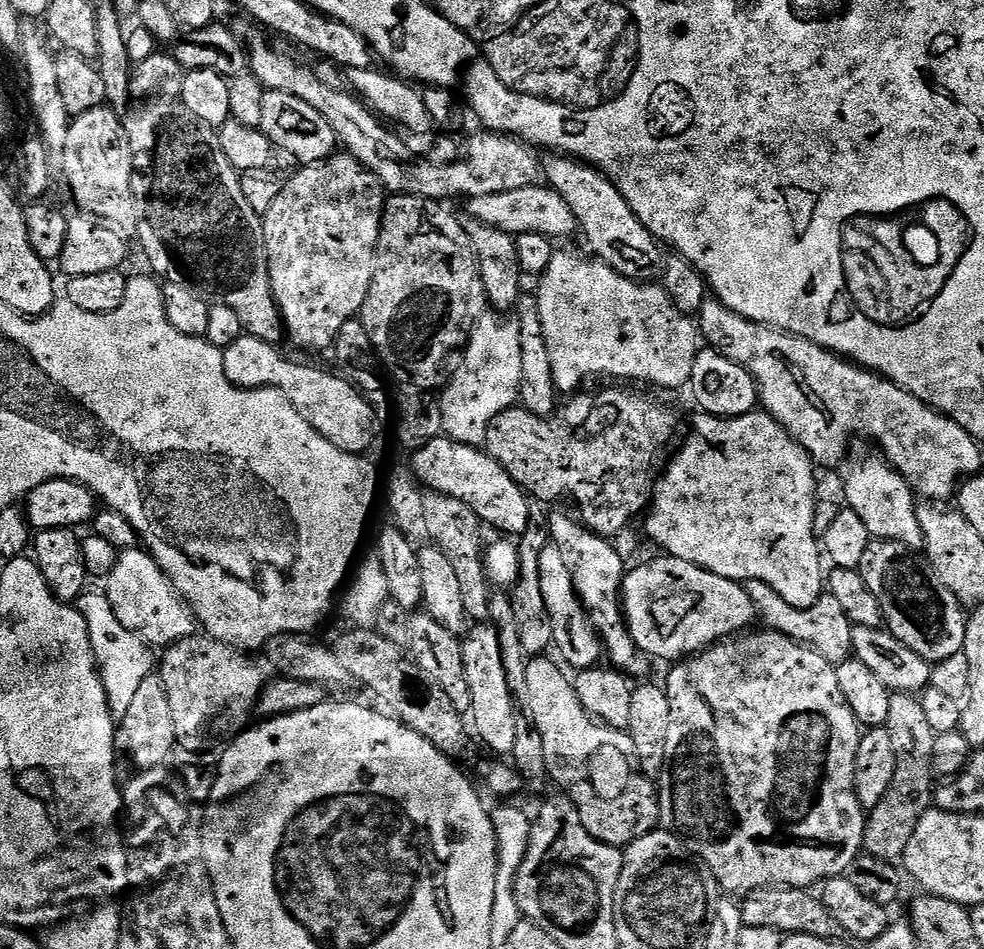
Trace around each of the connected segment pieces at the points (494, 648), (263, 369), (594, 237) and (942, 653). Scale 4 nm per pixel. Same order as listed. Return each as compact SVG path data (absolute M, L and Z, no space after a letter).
M477 623L463 641L466 662L466 682L470 685L470 724L480 735L480 740L492 752L510 754L514 750L514 738L518 738L516 725L517 701L512 701L514 690L507 682L507 670L503 665L499 634L491 623Z
M240 336L234 346L223 349L226 378L230 378L230 382L238 388L277 388L279 392L286 394L294 410L298 410L298 414L302 414L302 418L306 418L306 422L310 422L310 426L314 426L314 430L318 430L318 434L326 438L326 442L338 446L338 450L343 452L367 453L376 440L376 416L368 405L369 397L335 371L323 372L308 364L295 364L294 361L287 360L280 350L277 345L267 344L253 336Z
M548 154L545 157L542 160L543 179L546 181L547 187L555 190L562 198L562 202L566 202L566 206L570 206L570 210L574 210L574 218L579 231L582 236L584 232L589 246L592 247L591 255L595 259L601 260L606 266L610 266L618 274L631 280L637 282L659 281L664 274L666 256L660 253L662 248L656 237L650 234L650 230L646 230L646 226L642 226L642 222L638 222L634 210L630 210L626 198L622 198L620 191L598 169L583 161L563 154Z
M869 539L858 571L870 594L878 598L887 631L935 666L963 652L968 616L960 600L950 590L937 587L929 575L929 565L916 556L919 555L913 549L900 542Z

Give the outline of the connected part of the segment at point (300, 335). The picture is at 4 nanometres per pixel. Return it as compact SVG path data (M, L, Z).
M343 150L329 156L321 164L309 164L296 171L300 172L294 173L289 180L285 179L281 183L279 194L271 197L266 208L268 213L265 211L262 216L262 231L266 254L268 255L270 286L272 287L272 297L280 308L280 318L286 329L287 339L289 341L292 339L300 348L324 348L324 350L328 350L335 342L338 330L342 330L342 326L346 326L346 322L357 319L361 306L366 302L366 294L370 290L370 282L374 278L374 270L376 269L376 247L380 233L380 219L384 216L386 189L379 178L370 174L370 170L366 170L366 166L362 166L362 162L358 162L358 158L348 155Z

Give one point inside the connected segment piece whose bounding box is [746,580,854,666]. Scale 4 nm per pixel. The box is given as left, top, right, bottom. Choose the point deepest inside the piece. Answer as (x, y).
(829, 631)

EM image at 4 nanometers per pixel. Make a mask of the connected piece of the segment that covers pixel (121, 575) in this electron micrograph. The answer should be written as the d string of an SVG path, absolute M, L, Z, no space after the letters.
M143 547L128 548L116 558L111 573L105 577L104 593L114 610L115 617L126 630L143 637L145 643L165 648L187 636L195 635L197 624L191 609L181 600L163 570L157 566Z

